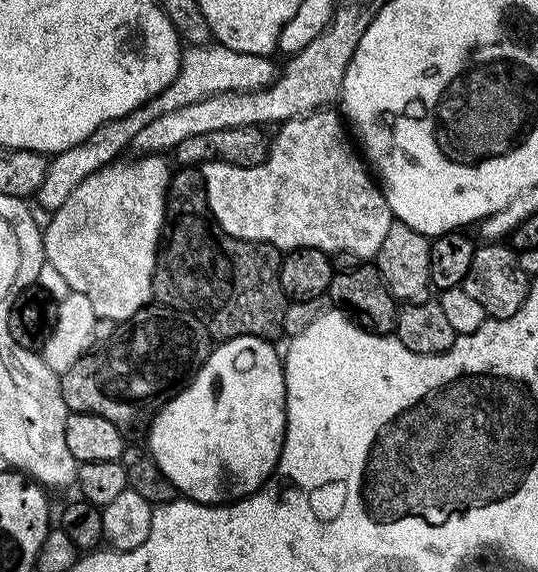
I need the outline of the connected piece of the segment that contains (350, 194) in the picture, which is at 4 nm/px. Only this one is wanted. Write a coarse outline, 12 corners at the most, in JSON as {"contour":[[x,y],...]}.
{"contour":[[331,108],[203,163],[225,232],[374,259],[393,215]]}

